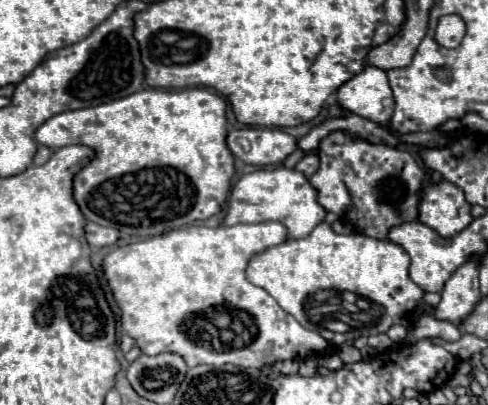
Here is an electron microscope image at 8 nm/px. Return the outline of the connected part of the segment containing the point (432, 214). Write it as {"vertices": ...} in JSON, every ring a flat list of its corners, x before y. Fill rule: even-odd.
{"vertices":[[446,179,438,183,426,183,422,189,418,219,434,229,440,237,448,239,466,229,472,223,470,203,466,205,464,191]]}

